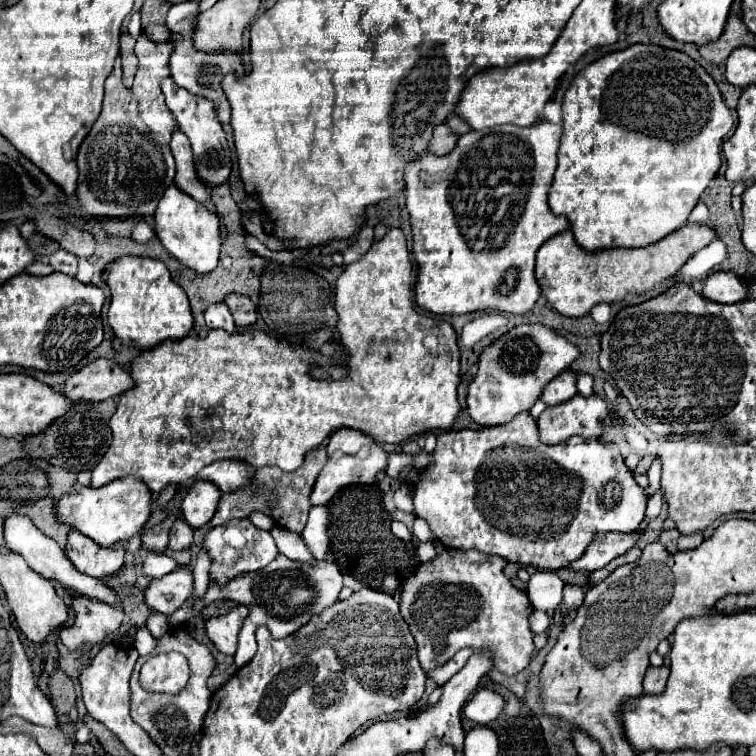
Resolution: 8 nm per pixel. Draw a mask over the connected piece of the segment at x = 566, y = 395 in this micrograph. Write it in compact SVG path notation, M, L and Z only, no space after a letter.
M563 371L559 373L555 379L551 379L543 393L541 393L541 399L547 403L547 405L559 405L559 403L565 403L567 399L571 399L573 395L577 393L575 389L575 377L571 371Z

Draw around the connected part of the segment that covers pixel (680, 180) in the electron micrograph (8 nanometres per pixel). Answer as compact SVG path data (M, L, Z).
M631 45L623 51L609 53L591 65L587 65L583 71L575 75L571 81L569 89L565 91L563 99L563 137L561 145L557 151L557 171L553 175L553 183L549 189L549 207L557 215L567 215L571 223L571 231L575 235L575 241L583 249L611 249L611 247L645 247L651 243L661 241L665 235L673 233L675 229L683 227L689 213L693 211L695 203L699 201L701 193L707 189L709 179L717 175L721 167L721 147L725 139L729 137L733 127L733 117L731 111L727 109L717 83L713 77L689 55L675 51L675 49L665 49L659 45Z

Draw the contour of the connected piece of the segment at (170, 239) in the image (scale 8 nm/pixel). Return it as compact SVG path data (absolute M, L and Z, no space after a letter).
M171 185L163 193L155 211L155 233L161 239L163 247L185 267L199 273L209 273L219 263L219 253L223 245L219 227L221 227L221 219L217 213L209 211L207 205L195 201L191 195L185 195L175 185Z

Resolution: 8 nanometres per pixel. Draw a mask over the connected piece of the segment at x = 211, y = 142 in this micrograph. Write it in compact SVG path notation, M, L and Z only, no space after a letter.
M171 79L163 81L163 95L167 101L167 107L175 115L175 121L179 123L179 129L189 137L191 147L193 147L193 157L197 163L197 173L203 181L207 181L211 187L217 187L227 181L231 173L231 151L225 139L225 131L221 123L215 117L213 103L209 99L203 99L199 95L189 93L183 87L177 87Z

